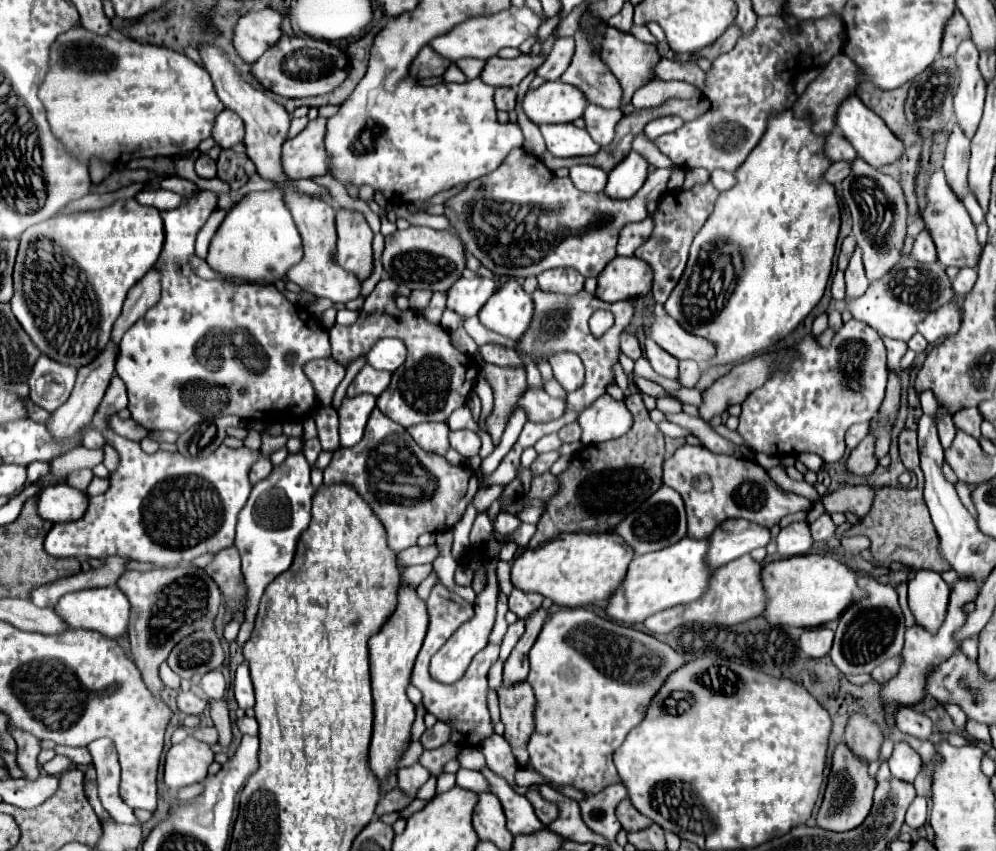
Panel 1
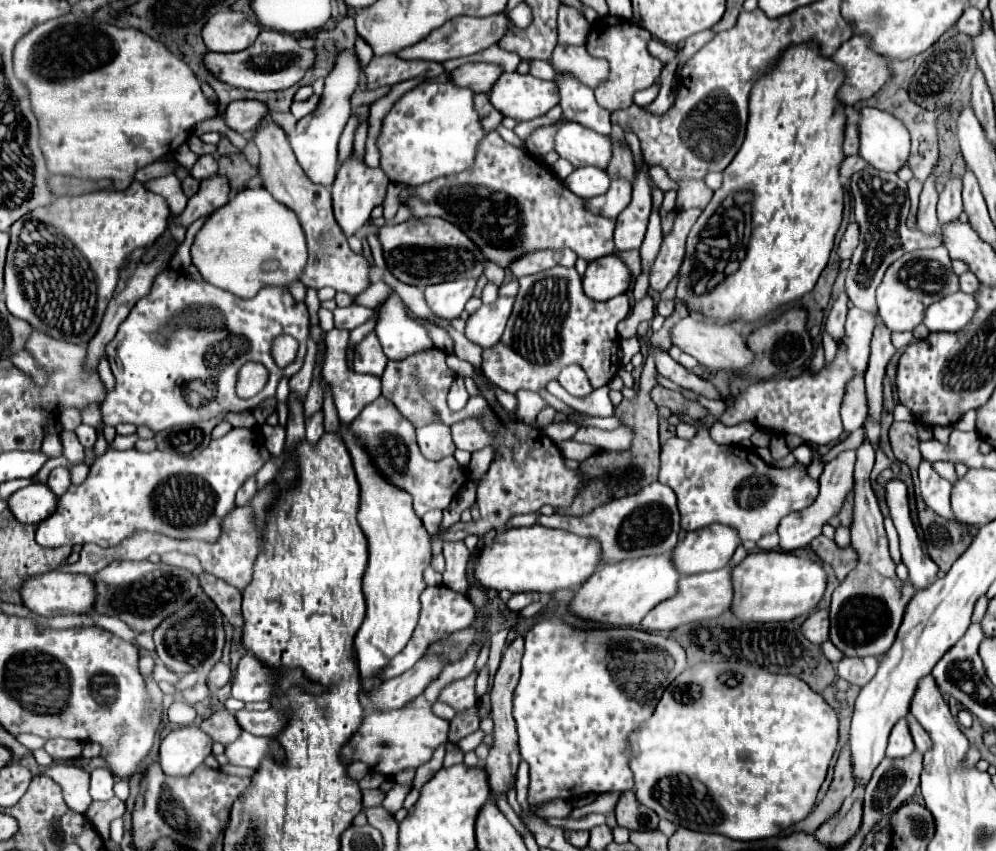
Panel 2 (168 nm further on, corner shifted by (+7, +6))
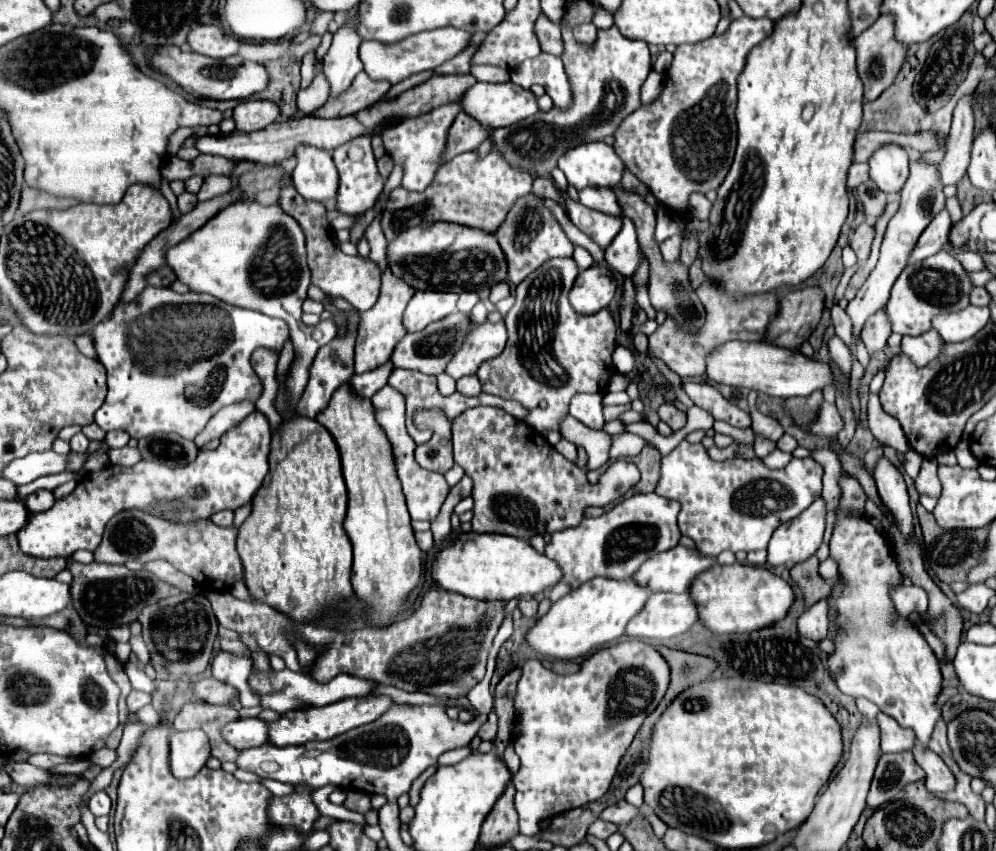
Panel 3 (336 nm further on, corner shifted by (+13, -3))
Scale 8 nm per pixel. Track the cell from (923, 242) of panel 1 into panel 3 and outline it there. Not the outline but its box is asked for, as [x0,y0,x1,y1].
[937,96,973,184]

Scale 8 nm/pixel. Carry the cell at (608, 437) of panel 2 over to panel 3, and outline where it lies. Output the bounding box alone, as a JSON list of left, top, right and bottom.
[609,432,647,460]

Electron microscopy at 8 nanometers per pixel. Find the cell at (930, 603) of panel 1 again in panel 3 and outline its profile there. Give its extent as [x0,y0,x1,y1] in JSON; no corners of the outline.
[875,458,913,538]

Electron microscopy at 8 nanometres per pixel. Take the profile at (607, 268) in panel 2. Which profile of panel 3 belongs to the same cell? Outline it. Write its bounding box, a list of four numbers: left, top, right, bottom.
[571,264,617,314]

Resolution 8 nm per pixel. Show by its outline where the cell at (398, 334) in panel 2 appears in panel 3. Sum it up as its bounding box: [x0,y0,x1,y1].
[391,312,471,376]

